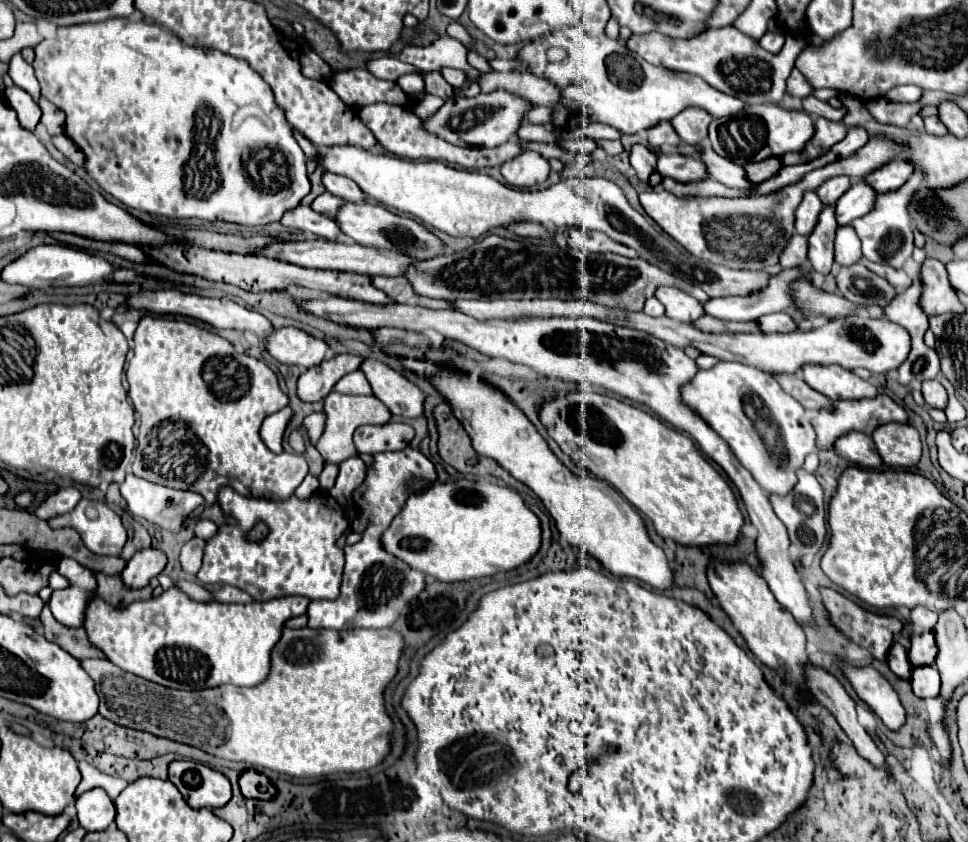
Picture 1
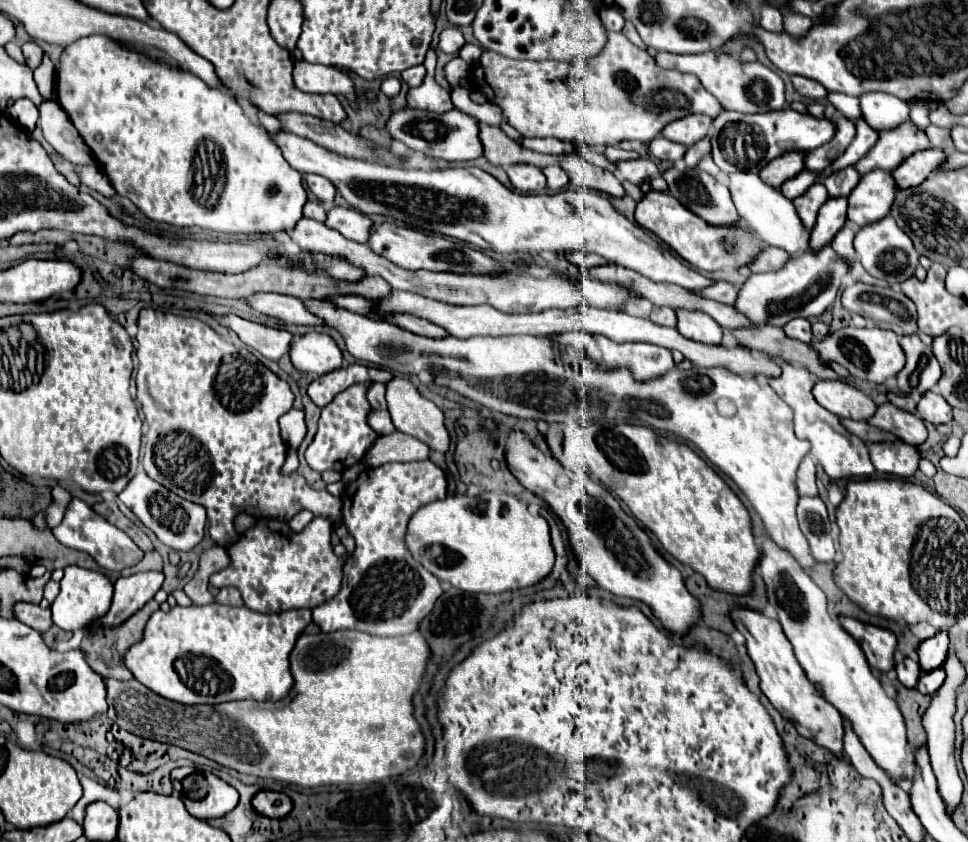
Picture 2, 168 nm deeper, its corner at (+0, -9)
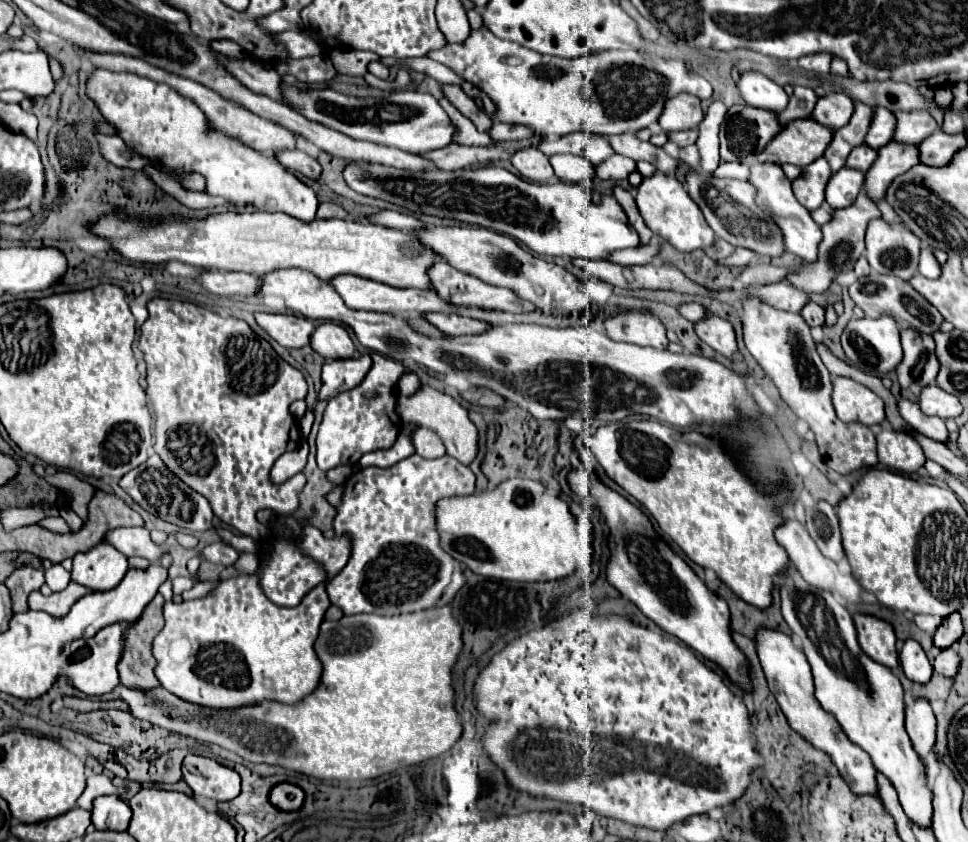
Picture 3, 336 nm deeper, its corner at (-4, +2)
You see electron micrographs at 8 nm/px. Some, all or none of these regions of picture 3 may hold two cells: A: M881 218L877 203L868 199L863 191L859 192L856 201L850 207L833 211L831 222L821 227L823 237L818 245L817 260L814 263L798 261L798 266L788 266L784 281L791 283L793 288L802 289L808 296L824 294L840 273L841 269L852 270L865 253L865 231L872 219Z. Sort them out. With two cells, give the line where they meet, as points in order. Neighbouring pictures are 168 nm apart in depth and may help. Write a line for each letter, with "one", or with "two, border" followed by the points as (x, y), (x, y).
A: one

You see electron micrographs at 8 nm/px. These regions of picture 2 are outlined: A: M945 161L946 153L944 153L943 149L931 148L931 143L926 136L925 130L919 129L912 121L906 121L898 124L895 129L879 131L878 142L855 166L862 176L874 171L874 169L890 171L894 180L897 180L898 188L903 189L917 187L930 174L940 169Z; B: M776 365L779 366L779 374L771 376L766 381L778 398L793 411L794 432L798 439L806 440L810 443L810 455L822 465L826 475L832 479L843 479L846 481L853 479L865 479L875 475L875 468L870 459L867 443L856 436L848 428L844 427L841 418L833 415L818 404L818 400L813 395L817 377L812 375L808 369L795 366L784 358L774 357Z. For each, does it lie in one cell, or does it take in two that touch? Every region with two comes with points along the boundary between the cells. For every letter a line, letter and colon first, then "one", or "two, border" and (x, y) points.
A: two, border (930, 148), (914, 151), (893, 172)
B: one

